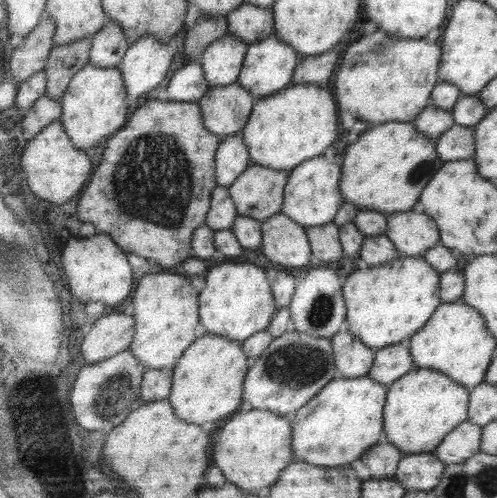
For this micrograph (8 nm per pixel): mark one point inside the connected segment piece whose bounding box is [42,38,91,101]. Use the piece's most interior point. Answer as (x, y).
(64, 61)

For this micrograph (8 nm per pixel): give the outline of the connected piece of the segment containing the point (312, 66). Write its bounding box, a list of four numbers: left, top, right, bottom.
[290,49,338,86]

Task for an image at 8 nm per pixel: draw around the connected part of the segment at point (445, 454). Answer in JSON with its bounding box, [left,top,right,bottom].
[433,421,481,466]

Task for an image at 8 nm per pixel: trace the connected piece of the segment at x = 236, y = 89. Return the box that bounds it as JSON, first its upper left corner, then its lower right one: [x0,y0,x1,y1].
[197,83,256,138]

